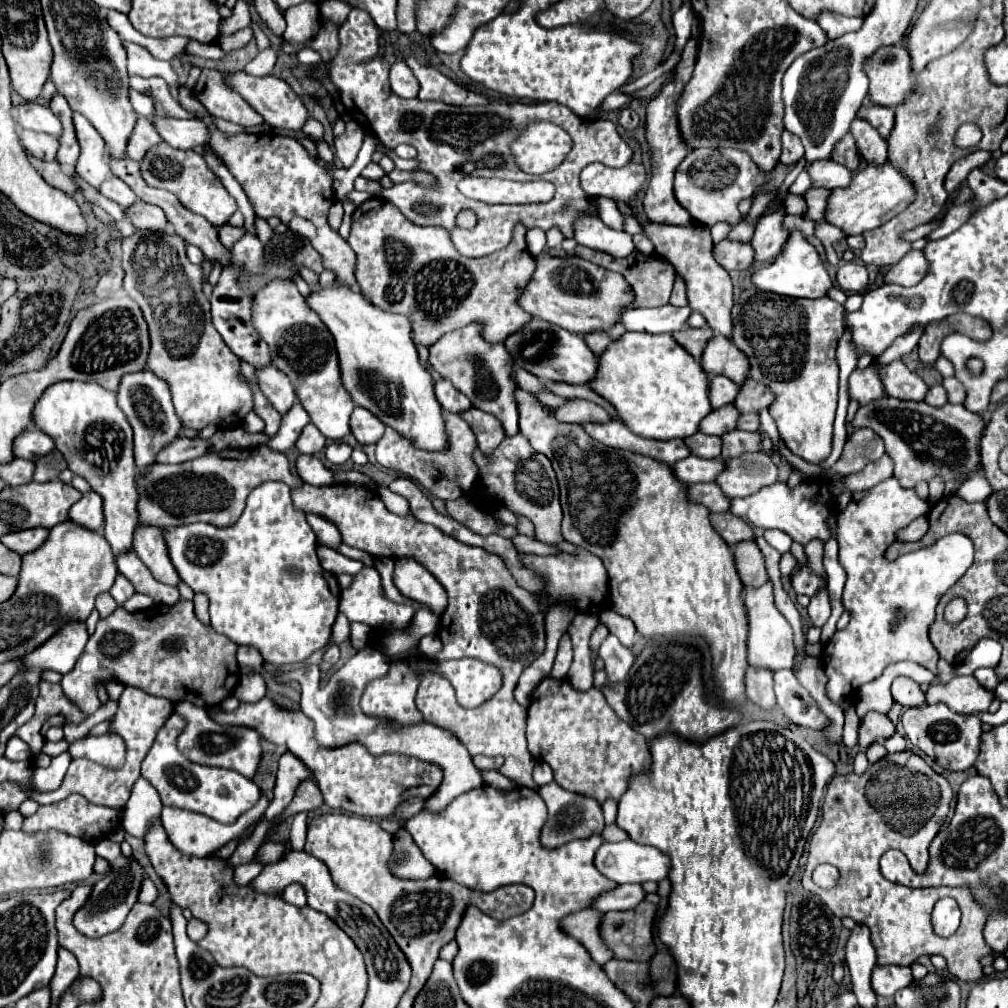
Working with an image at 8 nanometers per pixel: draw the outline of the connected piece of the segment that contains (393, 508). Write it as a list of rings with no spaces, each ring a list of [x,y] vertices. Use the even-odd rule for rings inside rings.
[[[379,486],[378,490],[380,498],[390,512],[404,516],[412,514],[410,512],[409,503],[406,499],[395,493],[392,493],[388,487]]]

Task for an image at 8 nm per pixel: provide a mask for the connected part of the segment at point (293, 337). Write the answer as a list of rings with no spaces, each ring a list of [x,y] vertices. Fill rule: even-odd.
[[[274,279],[266,285],[266,289],[254,297],[252,325],[268,343],[272,363],[290,377],[302,407],[310,415],[310,421],[328,439],[338,441],[348,435],[348,419],[354,409],[354,401],[342,383],[334,337],[328,333],[328,327],[324,327],[320,317],[306,305],[306,299],[298,293],[296,283]]]

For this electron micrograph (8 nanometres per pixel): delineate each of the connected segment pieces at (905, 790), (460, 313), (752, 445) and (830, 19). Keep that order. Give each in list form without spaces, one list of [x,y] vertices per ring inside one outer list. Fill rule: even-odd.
[[[912,751],[890,753],[870,765],[864,775],[834,775],[822,801],[820,827],[810,837],[802,885],[806,891],[820,895],[836,917],[850,917],[856,923],[870,927],[878,963],[910,965],[922,955],[942,955],[954,977],[960,981],[978,981],[984,977],[980,957],[992,953],[992,949],[982,937],[986,911],[974,901],[968,889],[944,887],[942,891],[928,891],[900,887],[886,881],[878,867],[880,857],[888,849],[900,849],[914,869],[924,871],[928,863],[928,845],[944,825],[948,807],[948,781]],[[820,863],[830,863],[840,869],[836,887],[822,889],[812,883],[810,875]],[[942,897],[954,897],[962,911],[960,929],[948,939],[936,937],[930,923],[934,903]]]
[[[368,199],[366,203],[358,205],[356,211],[352,213],[352,231],[348,237],[350,247],[356,253],[356,281],[360,285],[362,295],[376,307],[390,311],[390,313],[400,313],[408,317],[414,333],[414,341],[420,345],[430,347],[436,343],[444,333],[462,329],[470,323],[482,325],[480,335],[490,341],[490,343],[502,343],[508,333],[514,333],[524,325],[524,321],[532,319],[530,313],[524,313],[516,305],[516,299],[522,291],[522,287],[528,283],[536,261],[526,249],[524,241],[526,229],[522,223],[514,227],[514,239],[508,243],[508,247],[490,253],[488,257],[462,257],[456,253],[448,231],[440,227],[422,227],[412,223],[402,215],[400,209],[396,209],[392,203],[384,199]]]
[[[728,431],[722,435],[722,459],[732,459],[748,451],[758,451],[758,435],[748,433],[748,431]]]
[[[822,11],[818,15],[816,23],[826,31],[828,39],[836,39],[836,37],[840,37],[844,33],[850,33],[850,31],[860,29],[860,25],[864,23],[864,19],[860,19],[860,17],[842,17],[838,13]]]

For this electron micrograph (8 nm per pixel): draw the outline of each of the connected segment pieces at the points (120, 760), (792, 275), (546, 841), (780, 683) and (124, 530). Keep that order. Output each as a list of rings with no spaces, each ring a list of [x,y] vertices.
[[[108,731],[98,737],[86,735],[78,741],[74,741],[70,745],[68,753],[74,759],[88,759],[106,769],[120,769],[126,759],[126,745],[116,733]]]
[[[800,231],[790,233],[784,253],[780,257],[776,257],[774,263],[752,273],[752,283],[762,291],[770,291],[770,293],[786,295],[786,297],[806,297],[806,299],[818,299],[818,297],[826,295],[826,291],[832,287],[830,275],[824,269],[816,249],[804,239],[804,235]]]
[[[554,781],[540,787],[538,795],[544,799],[544,803],[548,807],[548,819],[546,819],[546,823],[542,827],[542,833],[540,833],[542,847],[558,849],[560,845],[566,845],[572,839],[586,839],[586,837],[598,835],[604,829],[602,809],[596,801],[592,801],[588,797],[580,797],[576,793],[568,793],[564,789],[560,789],[560,785],[556,785]]]
[[[792,671],[774,673],[774,691],[778,707],[794,725],[806,729],[822,729],[826,725],[826,717]]]
[[[58,381],[46,389],[32,411],[34,425],[50,435],[56,449],[64,455],[68,469],[84,477],[104,501],[104,537],[114,555],[132,549],[136,517],[136,465],[132,427],[116,405],[116,393],[100,389],[96,383]]]

